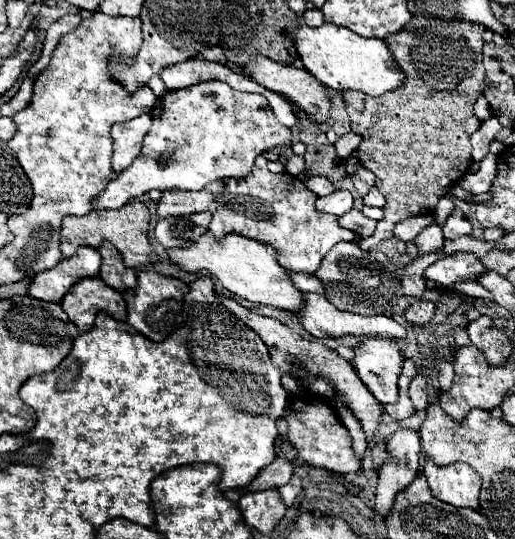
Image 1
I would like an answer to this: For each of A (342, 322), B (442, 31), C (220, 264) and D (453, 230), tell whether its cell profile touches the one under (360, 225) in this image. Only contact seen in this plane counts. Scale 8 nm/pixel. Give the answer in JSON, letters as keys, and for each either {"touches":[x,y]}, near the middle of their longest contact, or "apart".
{"A":"apart","B":{"touches":[370,235]},"C":"apart","D":"apart"}

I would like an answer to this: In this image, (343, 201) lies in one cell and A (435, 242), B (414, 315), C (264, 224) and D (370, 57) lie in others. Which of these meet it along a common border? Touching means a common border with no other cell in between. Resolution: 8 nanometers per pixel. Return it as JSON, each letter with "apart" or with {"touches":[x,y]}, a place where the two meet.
{"A":"apart","B":"apart","C":{"touches":[323,212]},"D":"apart"}

